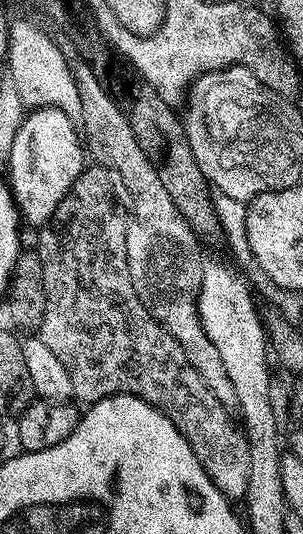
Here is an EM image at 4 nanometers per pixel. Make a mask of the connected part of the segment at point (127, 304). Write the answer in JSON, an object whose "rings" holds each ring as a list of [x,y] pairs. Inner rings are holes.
{"rings":[[[96,163],[84,167],[51,221],[38,229],[37,251],[45,278],[45,318],[37,336],[57,354],[61,366],[69,370],[74,399],[84,400],[87,406],[107,396],[151,396],[151,401],[155,400],[155,364],[175,364],[175,360],[185,357],[177,338],[151,317],[141,298],[137,298],[137,290],[133,290],[125,250],[129,216],[115,201],[115,188],[117,192],[117,180],[110,168]]]}

